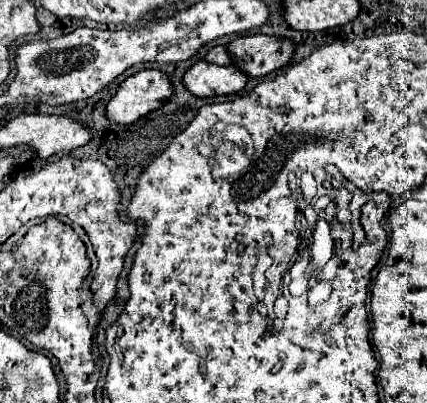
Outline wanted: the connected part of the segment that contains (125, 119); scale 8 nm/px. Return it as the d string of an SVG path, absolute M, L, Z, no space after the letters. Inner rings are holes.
M138 71L120 83L116 95L106 105L106 117L114 123L128 125L160 109L172 95L170 77L164 71Z

